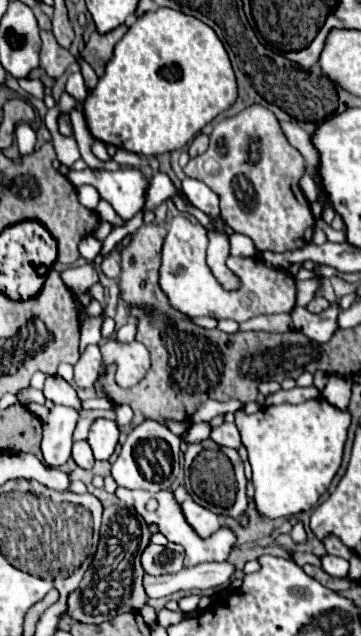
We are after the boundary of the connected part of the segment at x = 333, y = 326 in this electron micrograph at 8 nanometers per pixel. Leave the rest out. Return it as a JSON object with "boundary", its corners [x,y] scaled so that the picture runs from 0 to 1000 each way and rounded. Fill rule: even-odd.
{"boundary":[[[928,475],[889,494],[861,494],[850,484],[817,481],[806,491],[806,500],[812,500],[817,519],[839,522],[850,531],[873,538],[906,538],[934,519],[934,494],[939,494],[939,481]]]}

